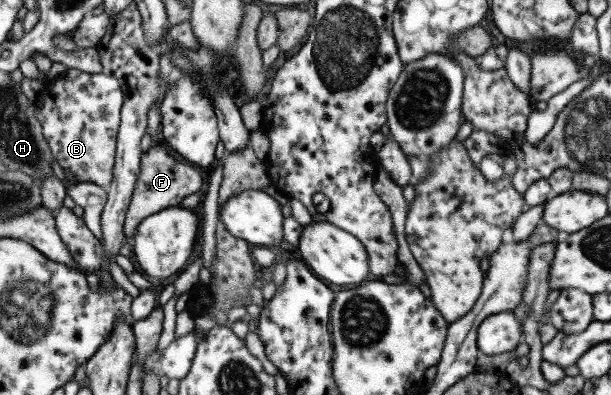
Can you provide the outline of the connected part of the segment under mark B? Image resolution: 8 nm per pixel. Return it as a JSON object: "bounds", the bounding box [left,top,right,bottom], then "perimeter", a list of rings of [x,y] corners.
{"bounds":[34,67,123,189],"perimeter":[[[67,67],[63,74],[44,85],[34,105],[42,134],[65,172],[71,172],[78,183],[93,183],[107,189],[113,175],[123,105],[123,90],[118,79],[102,71],[85,73],[81,67]]]}

